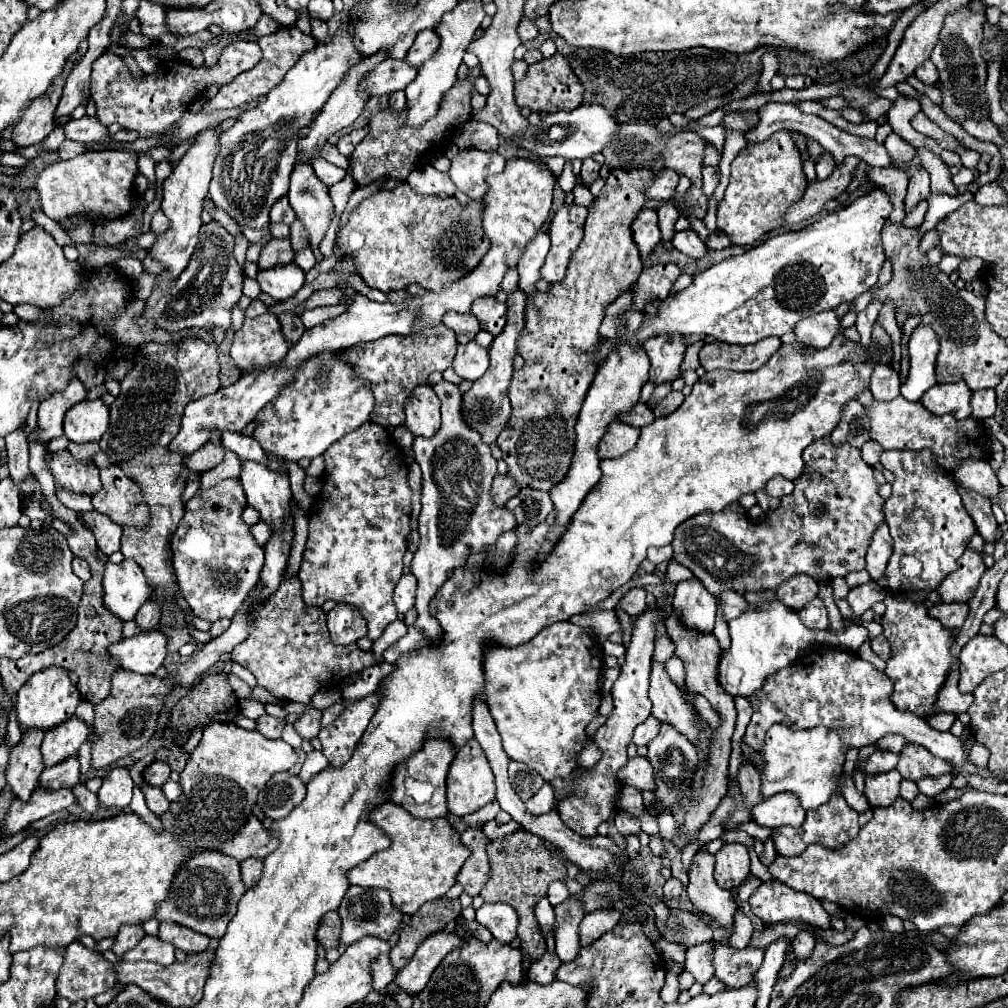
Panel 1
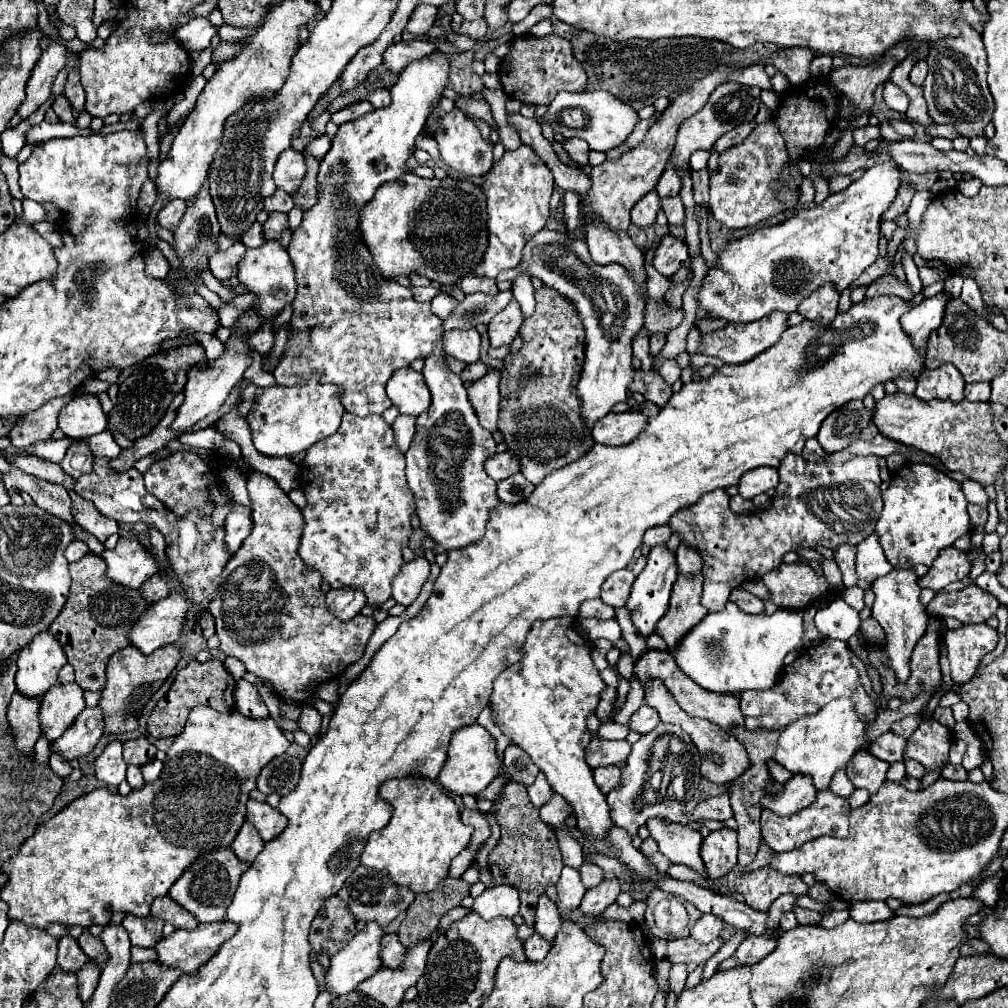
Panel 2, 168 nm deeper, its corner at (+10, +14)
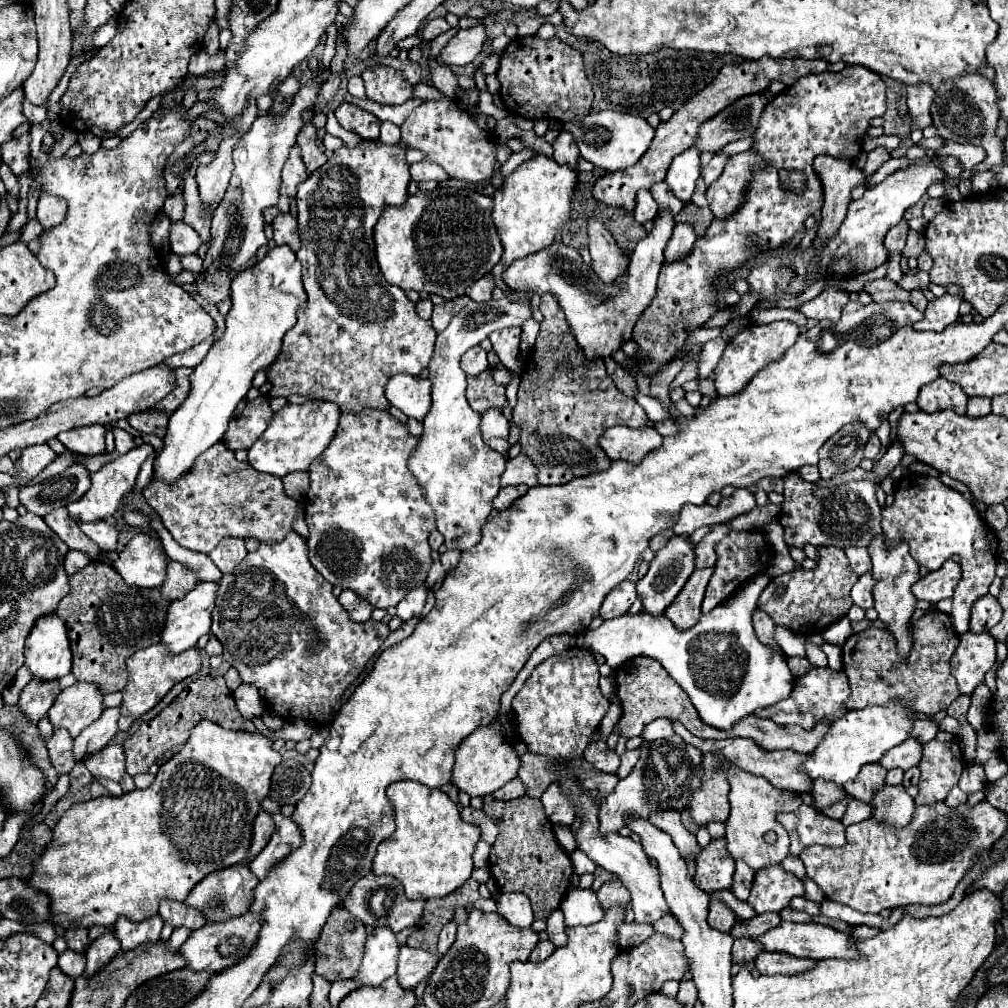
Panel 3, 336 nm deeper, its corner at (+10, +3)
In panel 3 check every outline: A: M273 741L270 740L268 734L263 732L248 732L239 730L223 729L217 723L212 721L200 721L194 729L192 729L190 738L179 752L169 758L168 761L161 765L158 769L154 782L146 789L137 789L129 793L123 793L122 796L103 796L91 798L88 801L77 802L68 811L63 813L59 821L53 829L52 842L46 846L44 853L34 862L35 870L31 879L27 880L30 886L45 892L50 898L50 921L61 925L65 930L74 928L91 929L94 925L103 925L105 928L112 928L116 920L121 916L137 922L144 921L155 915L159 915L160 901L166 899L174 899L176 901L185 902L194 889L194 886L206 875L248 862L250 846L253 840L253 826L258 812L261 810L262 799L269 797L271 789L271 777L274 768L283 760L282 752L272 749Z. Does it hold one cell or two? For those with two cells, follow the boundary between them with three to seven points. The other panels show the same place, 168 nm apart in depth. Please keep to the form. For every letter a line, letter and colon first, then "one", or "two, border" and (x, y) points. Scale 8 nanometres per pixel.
A: one

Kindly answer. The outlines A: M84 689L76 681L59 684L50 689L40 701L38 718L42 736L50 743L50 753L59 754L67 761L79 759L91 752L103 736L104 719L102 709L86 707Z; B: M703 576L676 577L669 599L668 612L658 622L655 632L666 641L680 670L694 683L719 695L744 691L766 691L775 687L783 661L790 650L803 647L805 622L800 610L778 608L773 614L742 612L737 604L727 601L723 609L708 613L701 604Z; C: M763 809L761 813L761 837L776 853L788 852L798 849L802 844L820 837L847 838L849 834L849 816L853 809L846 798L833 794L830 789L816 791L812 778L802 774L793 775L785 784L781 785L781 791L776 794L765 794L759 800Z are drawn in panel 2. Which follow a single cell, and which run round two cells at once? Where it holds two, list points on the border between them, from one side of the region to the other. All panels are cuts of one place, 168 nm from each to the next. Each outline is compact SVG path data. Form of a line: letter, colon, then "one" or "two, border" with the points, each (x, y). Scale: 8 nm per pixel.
A: two, border (87, 707), (69, 726), (50, 744)
B: two, border (707, 612), (680, 640), (672, 652)
C: two, border (817, 791), (812, 803), (790, 815), (778, 815), (770, 809), (763, 809)

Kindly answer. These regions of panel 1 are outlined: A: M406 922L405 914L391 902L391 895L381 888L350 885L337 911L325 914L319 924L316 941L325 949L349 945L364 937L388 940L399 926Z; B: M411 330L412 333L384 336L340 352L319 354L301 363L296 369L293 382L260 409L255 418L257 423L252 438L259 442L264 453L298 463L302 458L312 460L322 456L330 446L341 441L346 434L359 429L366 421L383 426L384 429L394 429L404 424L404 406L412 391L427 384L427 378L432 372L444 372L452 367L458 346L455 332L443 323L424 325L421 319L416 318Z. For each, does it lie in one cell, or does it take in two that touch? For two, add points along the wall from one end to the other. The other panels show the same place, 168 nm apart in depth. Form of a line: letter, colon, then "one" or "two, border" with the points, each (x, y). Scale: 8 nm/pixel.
A: two, border (337, 911), (341, 920), (340, 944)
B: two, border (340, 352), (340, 356), (353, 371), (368, 383), (374, 398), (369, 420)

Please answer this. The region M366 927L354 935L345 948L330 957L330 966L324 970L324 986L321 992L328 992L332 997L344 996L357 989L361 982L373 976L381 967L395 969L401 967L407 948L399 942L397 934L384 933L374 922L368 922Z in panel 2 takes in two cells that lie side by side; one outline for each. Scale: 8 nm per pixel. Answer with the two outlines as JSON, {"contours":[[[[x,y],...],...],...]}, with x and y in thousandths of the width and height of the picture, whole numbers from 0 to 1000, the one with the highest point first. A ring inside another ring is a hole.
{"contours":[[[[365,915],[362,919],[348,931],[342,940],[326,950],[327,958],[321,962],[321,978],[319,978],[318,984],[325,984],[329,989],[344,987],[379,959],[377,944],[381,924],[377,918],[371,915]]],[[[381,926],[378,931],[377,953],[379,959],[392,961],[398,959],[404,940],[396,935],[394,927]]]]}

